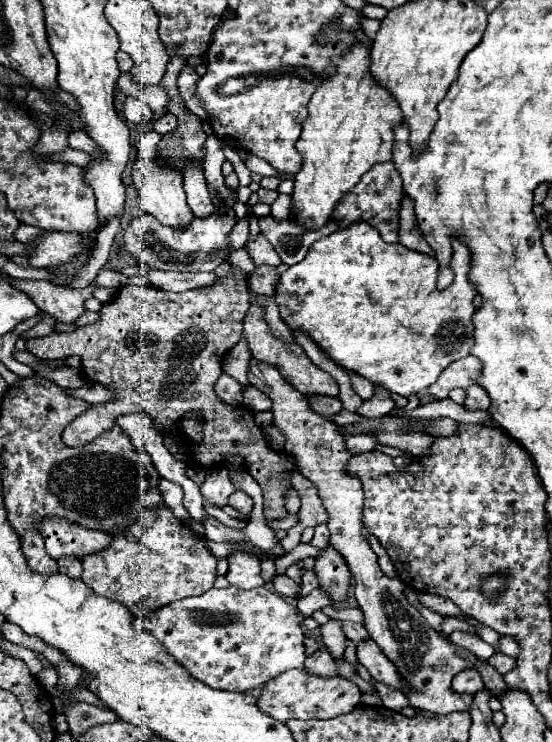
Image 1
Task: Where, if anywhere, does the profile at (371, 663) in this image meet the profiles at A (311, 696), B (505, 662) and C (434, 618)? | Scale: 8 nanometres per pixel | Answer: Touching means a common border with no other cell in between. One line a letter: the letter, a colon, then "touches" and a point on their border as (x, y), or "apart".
A: apart
B: apart
C: apart

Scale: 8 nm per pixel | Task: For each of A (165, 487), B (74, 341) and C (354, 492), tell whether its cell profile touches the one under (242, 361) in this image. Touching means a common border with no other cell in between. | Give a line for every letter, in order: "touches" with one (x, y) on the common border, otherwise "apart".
A: apart
B: touches (227, 352)
C: touches (246, 372)

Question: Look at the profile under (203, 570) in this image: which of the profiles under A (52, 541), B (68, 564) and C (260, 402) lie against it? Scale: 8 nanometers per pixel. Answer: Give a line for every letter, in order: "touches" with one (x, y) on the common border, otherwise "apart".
A: touches (98, 551)
B: touches (81, 567)
C: apart

